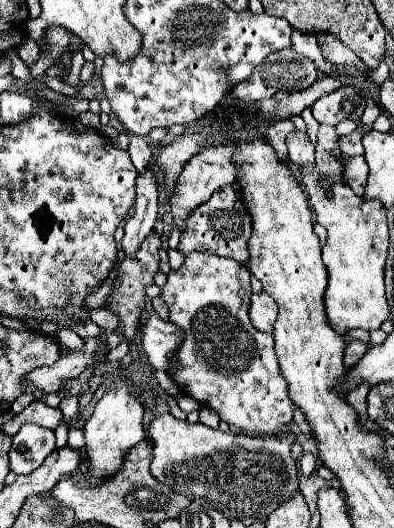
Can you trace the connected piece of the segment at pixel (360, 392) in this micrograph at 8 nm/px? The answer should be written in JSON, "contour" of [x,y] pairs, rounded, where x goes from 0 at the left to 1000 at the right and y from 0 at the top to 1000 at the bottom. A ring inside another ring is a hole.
{"contour":[[[916,725],[916,729],[906,729],[896,741],[881,744],[881,752],[886,752],[881,763],[901,771],[901,778],[911,782],[916,801],[931,797],[931,744],[937,744],[937,737],[942,737],[937,725]]]}

